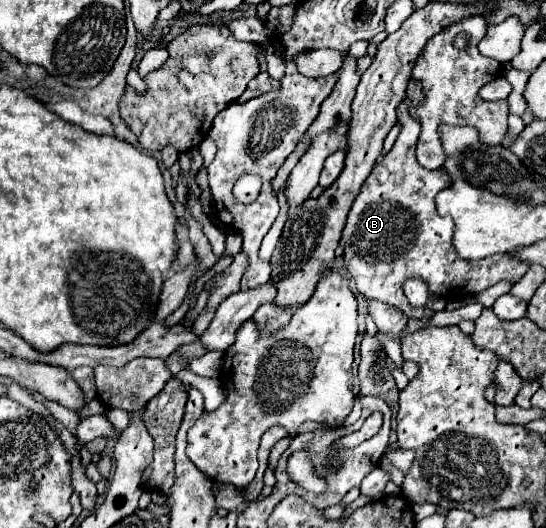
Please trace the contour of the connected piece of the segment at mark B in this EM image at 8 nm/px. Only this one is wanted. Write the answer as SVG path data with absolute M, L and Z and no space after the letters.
M410 78L406 100L402 100L398 106L398 122L402 124L402 132L394 148L384 156L382 162L374 166L372 174L362 184L340 240L344 248L346 270L356 282L358 292L368 300L392 304L392 308L404 312L408 320L426 320L426 316L432 316L432 310L410 308L406 296L402 294L402 282L406 278L422 278L428 282L430 294L468 298L500 280L518 282L530 268L528 262L518 260L512 254L498 254L480 262L462 260L458 256L452 246L452 218L438 216L434 204L434 196L442 188L450 186L450 176L444 168L422 168L414 156L414 144L418 142L420 128L418 120L410 116L410 104L418 104L418 100L422 100L422 84Z

